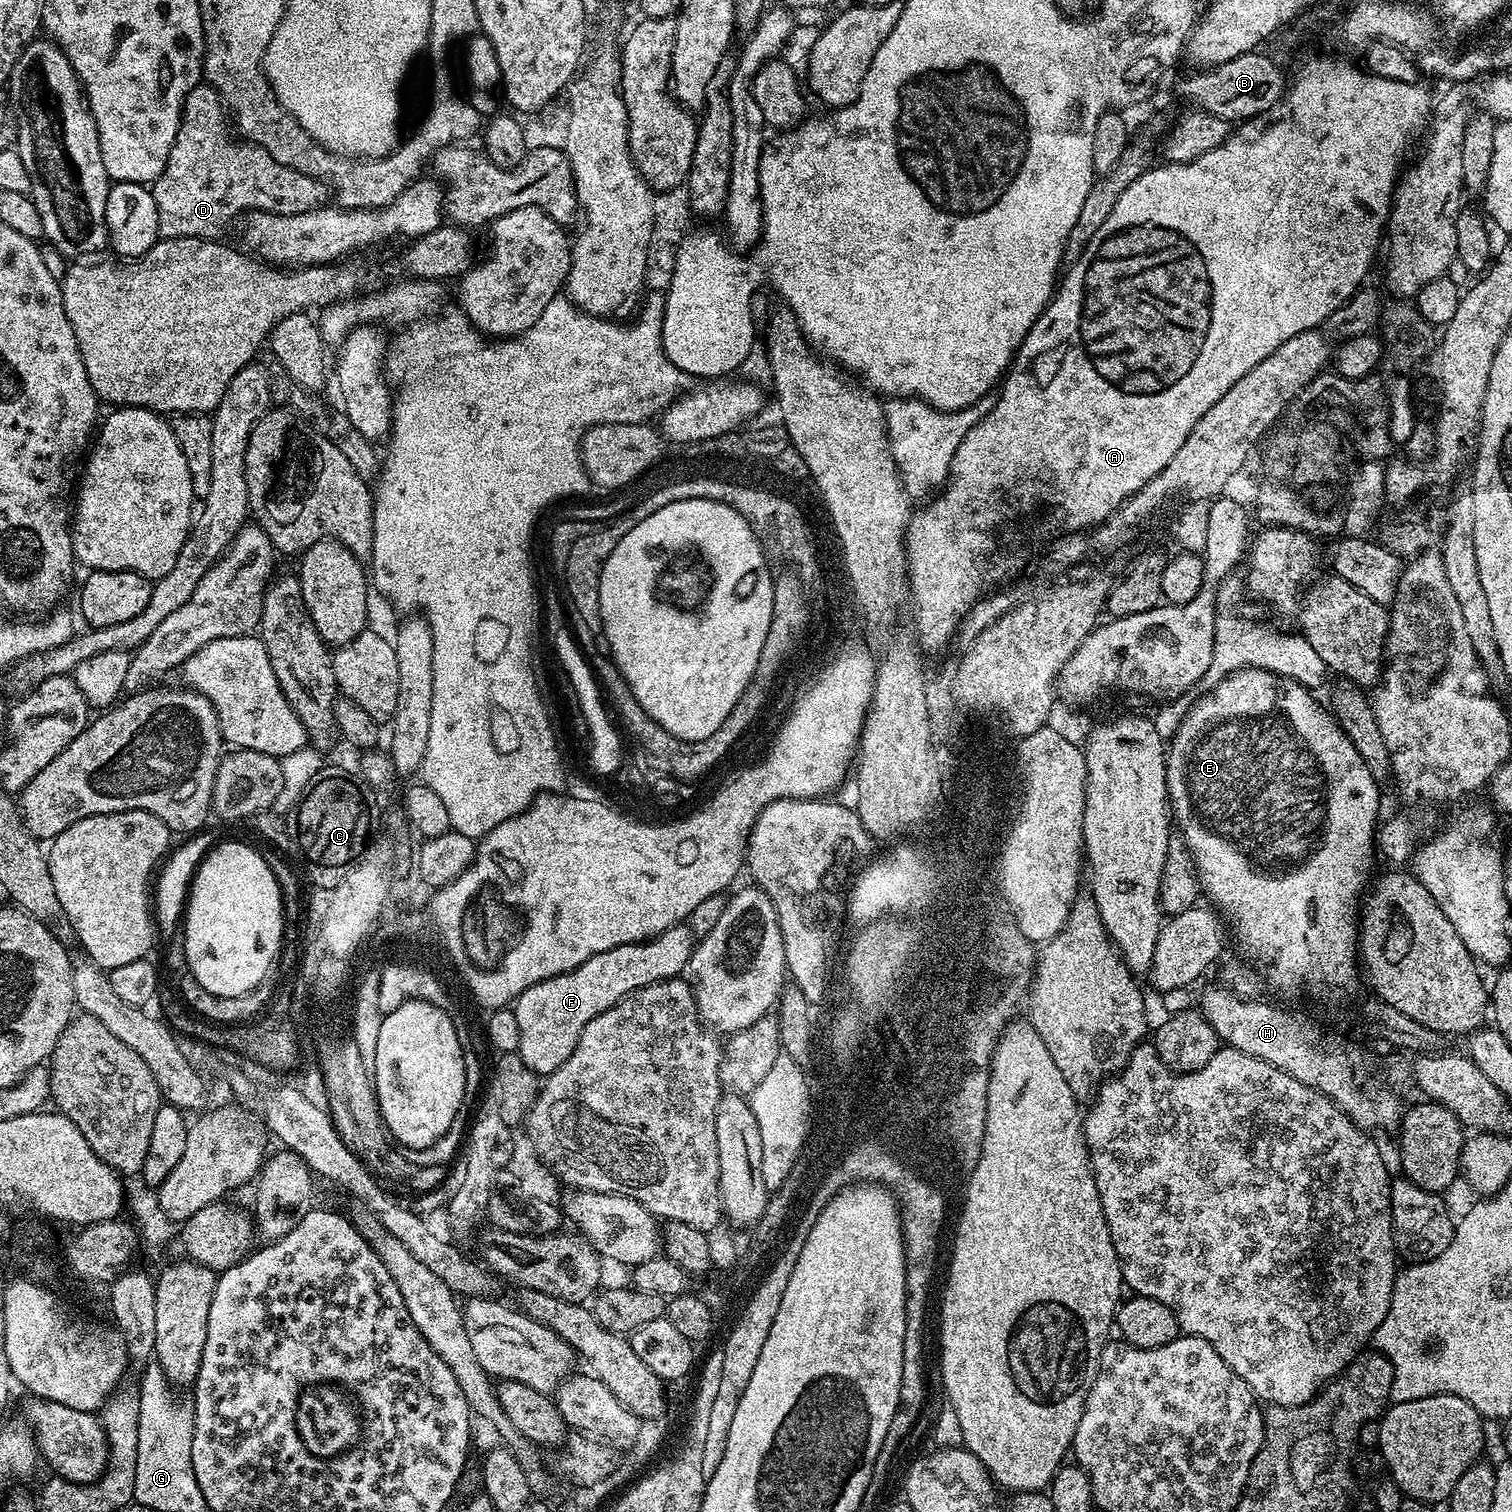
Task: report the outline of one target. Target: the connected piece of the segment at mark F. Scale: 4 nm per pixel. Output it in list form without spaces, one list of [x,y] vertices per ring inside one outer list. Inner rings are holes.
[[[687,923],[675,924],[673,928],[658,934],[653,940],[643,940],[641,944],[623,944],[614,946],[610,950],[602,950],[602,954],[594,954],[594,958],[586,958],[582,966],[530,986],[514,1001],[518,1022],[518,1058],[538,1077],[548,1077],[554,1070],[558,1070],[558,1066],[562,1066],[562,1062],[566,1062],[566,1058],[570,1058],[574,1046],[578,1046],[578,1038],[582,1030],[586,1030],[586,1026],[594,1018],[598,1018],[598,1014],[610,1010],[610,1006],[622,1002],[631,992],[637,992],[663,980],[677,979],[687,969],[693,947],[694,937],[691,928]]]

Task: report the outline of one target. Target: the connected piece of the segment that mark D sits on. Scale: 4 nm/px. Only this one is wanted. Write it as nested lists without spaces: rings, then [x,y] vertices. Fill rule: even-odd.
[[[207,82],[197,84],[194,90],[190,90],[190,94],[184,99],[184,109],[180,115],[180,125],[178,126],[178,134],[174,138],[174,146],[170,150],[170,158],[166,158],[166,166],[162,170],[162,174],[156,180],[152,181],[150,191],[154,202],[158,206],[158,226],[160,227],[160,235],[164,238],[178,238],[179,236],[197,236],[203,240],[220,240],[223,237],[224,227],[231,222],[232,219],[243,217],[249,212],[273,212],[274,214],[302,214],[309,212],[315,208],[325,207],[330,200],[330,188],[323,180],[315,180],[312,176],[302,174],[298,170],[290,170],[286,166],[282,166],[282,162],[267,152],[262,146],[250,144],[243,138],[235,138],[231,140],[228,137],[228,128],[230,132],[230,120],[226,115],[226,105],[220,99],[216,89]]]

